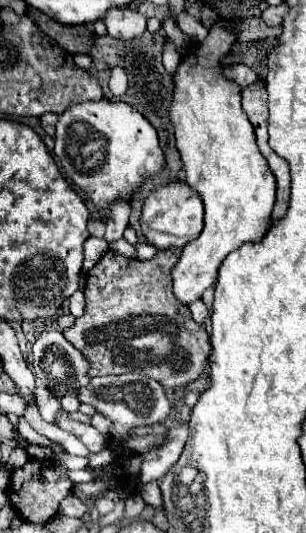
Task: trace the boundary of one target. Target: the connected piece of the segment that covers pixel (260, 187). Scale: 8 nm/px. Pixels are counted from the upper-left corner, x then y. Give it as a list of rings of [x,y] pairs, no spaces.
[[[212,26],[206,40],[192,42],[172,80],[174,92],[170,102],[170,122],[174,126],[176,148],[180,152],[186,182],[202,196],[206,214],[204,228],[186,248],[172,270],[174,296],[190,304],[202,298],[230,250],[244,242],[258,242],[270,224],[276,200],[276,178],[266,158],[256,146],[254,128],[242,110],[242,88],[224,76],[222,56],[230,54],[236,32]]]

